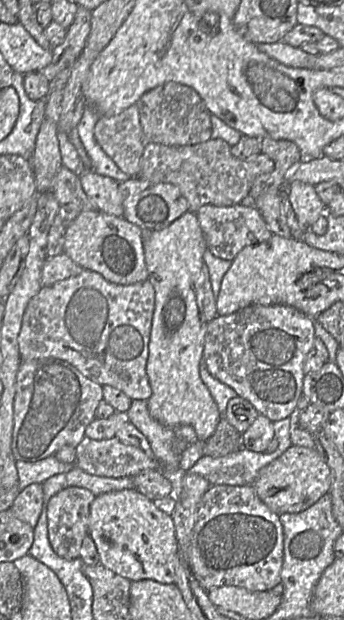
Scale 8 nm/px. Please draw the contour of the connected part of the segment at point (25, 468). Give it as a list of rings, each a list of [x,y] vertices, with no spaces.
[[[54,455],[36,462],[16,461],[18,487],[23,490],[34,483],[43,484],[50,477],[67,473],[73,467],[75,464],[63,463]]]

